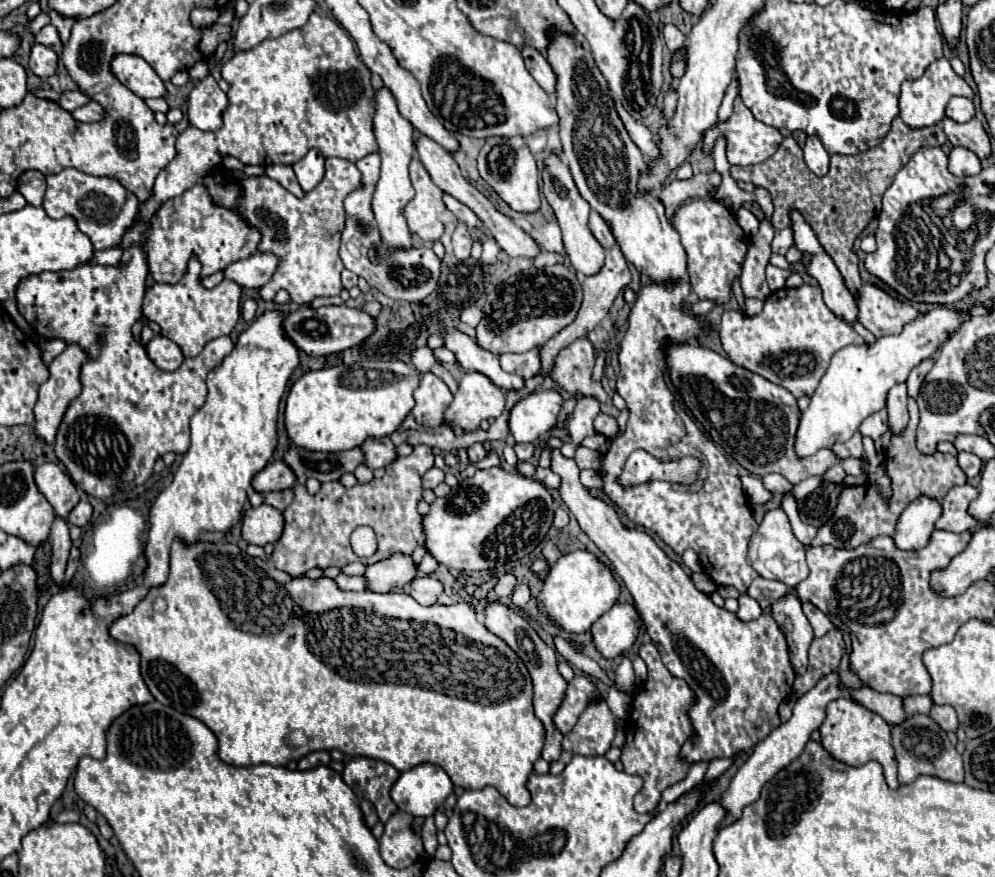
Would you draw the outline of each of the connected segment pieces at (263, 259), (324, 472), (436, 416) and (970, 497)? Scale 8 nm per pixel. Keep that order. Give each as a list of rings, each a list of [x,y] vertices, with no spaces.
[[[254,253],[248,259],[232,263],[224,269],[224,277],[232,279],[244,289],[258,289],[270,281],[278,265],[278,259],[272,253]]]
[[[290,445],[282,461],[292,469],[298,483],[306,483],[310,477],[328,483],[340,479],[344,473],[354,471],[364,461],[364,457],[358,447],[340,453],[318,453]]]
[[[424,373],[418,389],[414,391],[414,399],[416,407],[412,409],[412,415],[416,423],[426,427],[440,427],[442,413],[452,403],[452,393],[440,377],[434,373]]]
[[[972,485],[952,487],[948,495],[942,499],[942,515],[936,521],[936,529],[946,529],[952,533],[974,531],[978,521],[968,515],[968,505],[978,497],[978,489]]]

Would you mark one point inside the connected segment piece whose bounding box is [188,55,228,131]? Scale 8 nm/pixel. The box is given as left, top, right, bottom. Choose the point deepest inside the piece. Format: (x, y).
(207, 102)

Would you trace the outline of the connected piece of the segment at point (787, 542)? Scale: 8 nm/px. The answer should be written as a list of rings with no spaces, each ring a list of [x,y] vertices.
[[[772,509],[764,515],[758,531],[750,539],[748,561],[756,569],[756,573],[764,579],[776,579],[786,583],[788,587],[796,587],[800,581],[808,577],[808,565],[804,559],[804,545],[794,537],[790,521],[782,509]]]

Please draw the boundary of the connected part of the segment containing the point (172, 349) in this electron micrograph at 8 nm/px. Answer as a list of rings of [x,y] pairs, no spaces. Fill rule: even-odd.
[[[156,335],[150,343],[146,343],[144,349],[152,363],[162,371],[176,371],[184,361],[180,347],[162,335]]]

